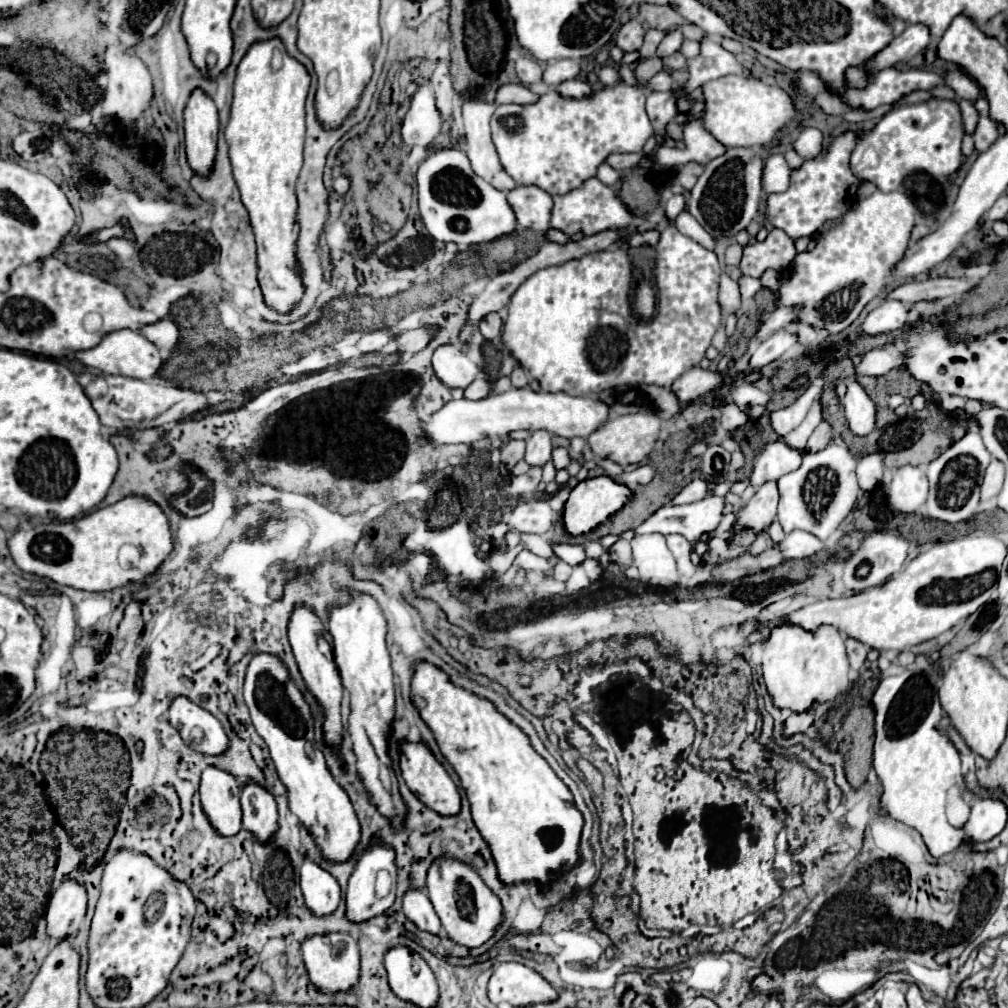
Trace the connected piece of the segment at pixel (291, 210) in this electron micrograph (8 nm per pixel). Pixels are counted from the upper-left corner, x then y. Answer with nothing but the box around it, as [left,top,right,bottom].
[226,40,310,314]

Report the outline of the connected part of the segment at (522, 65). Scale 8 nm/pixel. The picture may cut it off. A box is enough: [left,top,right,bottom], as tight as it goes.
[516,56,542,86]

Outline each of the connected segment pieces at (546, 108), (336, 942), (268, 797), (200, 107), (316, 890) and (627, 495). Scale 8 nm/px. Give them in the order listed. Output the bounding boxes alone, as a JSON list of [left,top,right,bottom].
[[492,84,654,196],[302,932,360,992],[240,780,278,842],[184,90,218,178],[300,856,340,916],[564,476,632,536]]

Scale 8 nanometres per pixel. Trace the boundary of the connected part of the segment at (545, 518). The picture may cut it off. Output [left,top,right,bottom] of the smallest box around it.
[506,500,554,534]

